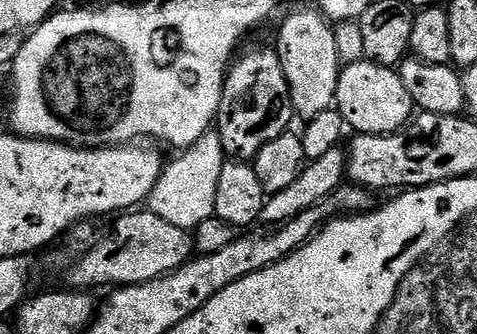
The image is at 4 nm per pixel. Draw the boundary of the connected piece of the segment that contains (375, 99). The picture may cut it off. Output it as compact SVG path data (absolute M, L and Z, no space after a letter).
M366 59L340 69L335 108L346 125L362 136L386 136L400 132L415 115L413 99L403 86L400 71L384 68L382 64Z

